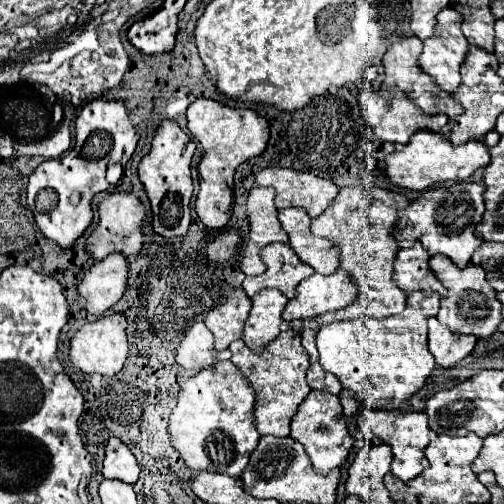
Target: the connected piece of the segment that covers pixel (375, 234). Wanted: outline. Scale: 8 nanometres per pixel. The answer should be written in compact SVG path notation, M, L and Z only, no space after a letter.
M354 185L340 189L334 203L320 217L312 221L310 231L314 235L326 237L340 247L342 251L340 267L346 269L352 275L354 283L358 285L358 297L354 299L354 303L342 311L318 315L316 319L320 323L326 325L332 321L356 319L356 317L382 319L404 311L406 293L398 285L394 285L392 273L394 273L394 257L398 253L398 241L394 237L398 209L402 209L408 203L410 203L408 197L398 191L390 191L384 187Z

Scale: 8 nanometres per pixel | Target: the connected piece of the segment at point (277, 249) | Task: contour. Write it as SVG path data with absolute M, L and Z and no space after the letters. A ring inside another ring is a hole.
M270 243L260 253L262 261L266 263L266 271L256 277L246 277L242 287L248 297L254 297L266 287L274 287L282 291L288 299L296 297L296 287L302 279L310 277L314 269L300 261L294 249L286 243Z

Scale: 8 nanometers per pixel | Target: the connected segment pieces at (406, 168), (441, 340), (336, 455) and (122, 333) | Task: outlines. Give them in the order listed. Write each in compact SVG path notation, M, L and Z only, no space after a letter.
M418 129L408 145L404 145L402 151L394 151L386 157L386 177L392 179L398 187L410 189L410 191L426 191L438 183L444 181L464 181L474 175L476 169L486 167L490 163L490 149L480 139L470 139L468 143L456 147L452 145L450 137L444 133L436 133L430 129Z
M436 317L428 319L428 347L436 357L436 365L452 367L464 359L476 345L476 337L460 335L442 325Z
M310 391L310 395L300 403L298 413L292 417L292 433L296 441L300 441L310 455L312 467L316 473L326 475L330 469L340 467L354 445L354 437L348 431L346 417L342 413L342 405L336 395L324 391Z
M112 313L98 317L92 323L86 323L76 331L70 341L70 361L82 373L100 373L100 375L116 375L124 367L128 355L128 339L126 339L126 317L122 313Z

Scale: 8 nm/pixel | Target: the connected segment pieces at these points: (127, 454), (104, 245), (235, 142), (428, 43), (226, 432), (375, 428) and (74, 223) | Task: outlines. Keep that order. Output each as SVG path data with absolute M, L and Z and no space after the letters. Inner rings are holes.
M110 437L106 443L102 475L106 479L120 479L134 485L138 481L138 473L140 473L140 467L132 451L118 437Z
M116 191L116 193L110 193L106 199L100 201L98 215L100 215L98 227L92 231L92 235L86 241L86 251L96 261L108 257L112 251L118 251L118 253L122 253L126 257L140 253L142 243L144 243L142 223L146 219L146 213L144 213L142 201L132 191Z
M200 97L196 99L188 111L188 129L190 133L202 143L204 155L198 165L200 171L200 193L196 197L196 213L198 219L208 229L220 229L230 221L230 205L232 205L232 183L234 183L234 171L240 163L246 159L260 155L266 149L266 143L270 139L270 123L262 115L258 115L252 109L240 107L228 107L220 101Z
M442 9L438 13L436 33L424 41L424 51L420 55L420 67L436 77L436 83L450 93L454 93L460 85L460 65L468 49L468 41L460 29L460 23L462 17L456 13L456 9Z
M220 361L216 369L200 371L182 383L178 403L170 415L170 437L192 471L214 471L240 477L248 455L256 449L260 433L254 425L256 391L232 361Z
M372 409L372 411L362 413L358 425L360 425L360 431L370 431L392 447L392 453L394 453L392 473L398 479L410 481L428 467L428 461L422 453L422 449L430 443L430 427L428 427L424 411L404 411L402 413L402 411L388 411L388 409Z
M90 101L76 117L76 145L72 151L68 151L64 157L44 161L36 167L36 171L30 175L30 183L27 185L27 205L34 213L34 221L40 227L42 235L48 241L54 241L62 249L72 249L76 239L88 229L92 223L92 207L90 201L98 191L108 189L108 183L104 179L106 167L112 163L126 165L132 157L138 143L138 133L132 127L126 107L122 101ZM42 189L54 189L60 197L54 211L40 213L34 205L34 197Z

